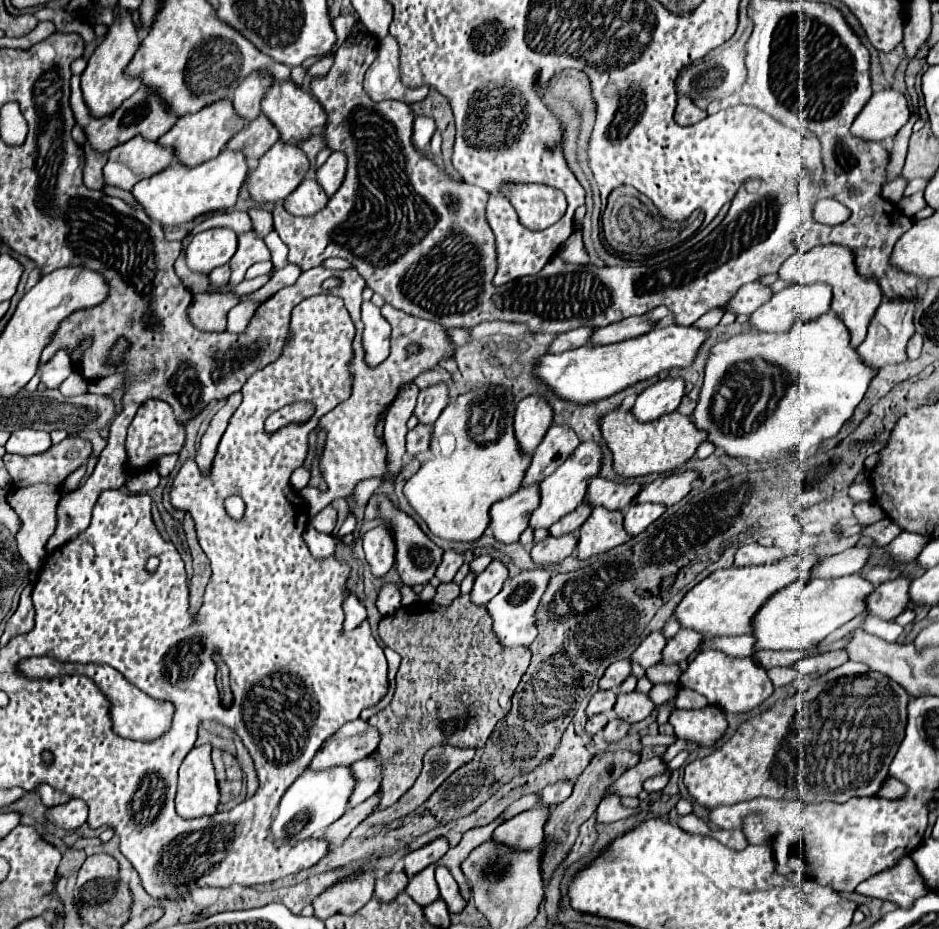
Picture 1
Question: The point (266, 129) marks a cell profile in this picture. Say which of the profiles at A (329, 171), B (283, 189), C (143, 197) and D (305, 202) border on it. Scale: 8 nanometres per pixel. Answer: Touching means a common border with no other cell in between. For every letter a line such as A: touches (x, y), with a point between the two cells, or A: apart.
A: apart
B: touches (270, 147)
C: touches (237, 149)
D: apart

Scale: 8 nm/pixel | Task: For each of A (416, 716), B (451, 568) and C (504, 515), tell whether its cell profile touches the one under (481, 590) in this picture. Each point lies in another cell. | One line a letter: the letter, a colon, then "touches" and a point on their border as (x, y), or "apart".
A: touches (475, 603)
B: apart
C: apart

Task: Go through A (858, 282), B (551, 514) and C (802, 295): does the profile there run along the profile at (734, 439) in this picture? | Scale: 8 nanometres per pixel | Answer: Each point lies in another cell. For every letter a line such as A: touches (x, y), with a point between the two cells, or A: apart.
A: touches (845, 327)
B: apart
C: touches (791, 326)

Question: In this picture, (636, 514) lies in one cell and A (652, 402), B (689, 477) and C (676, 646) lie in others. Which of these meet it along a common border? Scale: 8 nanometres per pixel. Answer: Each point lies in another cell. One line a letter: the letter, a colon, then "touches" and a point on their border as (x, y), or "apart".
A: apart
B: touches (651, 502)
C: apart

